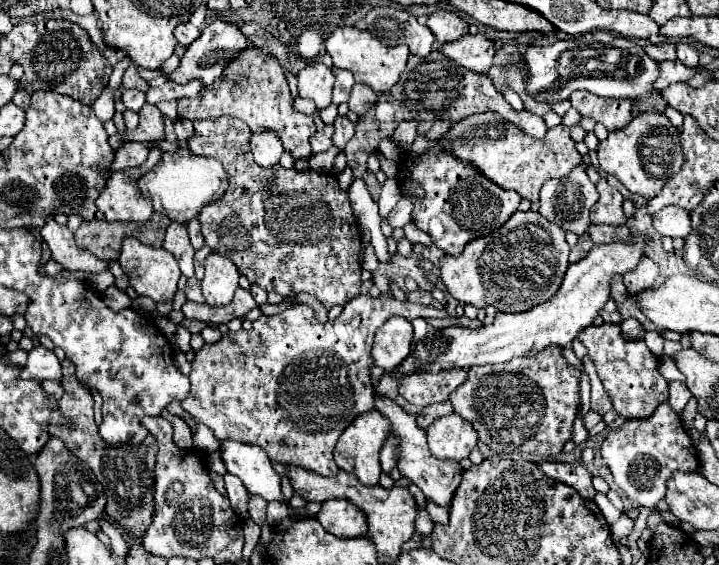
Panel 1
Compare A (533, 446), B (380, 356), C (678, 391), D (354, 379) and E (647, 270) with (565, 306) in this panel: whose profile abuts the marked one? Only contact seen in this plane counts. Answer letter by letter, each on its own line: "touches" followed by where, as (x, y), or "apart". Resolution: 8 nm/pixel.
A: touches (515, 357)
B: touches (409, 348)
C: apart
D: touches (416, 317)
E: touches (635, 268)

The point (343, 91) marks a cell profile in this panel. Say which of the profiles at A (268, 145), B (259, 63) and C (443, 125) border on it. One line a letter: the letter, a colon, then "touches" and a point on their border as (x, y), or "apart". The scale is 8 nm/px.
A: apart
B: apart
C: apart

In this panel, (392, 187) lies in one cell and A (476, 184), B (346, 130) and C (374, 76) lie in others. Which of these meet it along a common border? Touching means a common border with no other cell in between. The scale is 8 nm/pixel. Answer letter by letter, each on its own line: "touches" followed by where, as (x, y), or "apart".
A: touches (399, 186)
B: apart
C: apart

